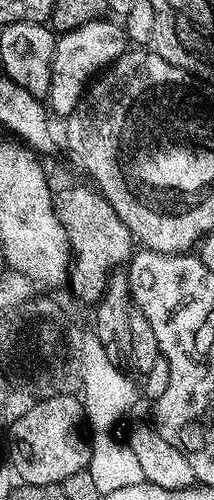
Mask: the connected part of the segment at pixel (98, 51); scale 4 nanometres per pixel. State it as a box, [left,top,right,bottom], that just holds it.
[44,17,128,117]

